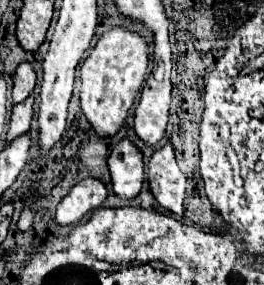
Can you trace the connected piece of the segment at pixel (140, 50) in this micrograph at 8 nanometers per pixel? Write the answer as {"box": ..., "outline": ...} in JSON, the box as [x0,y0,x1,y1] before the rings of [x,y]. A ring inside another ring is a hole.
{"box":[81,27,151,135],"outline":[[[109,27],[81,63],[81,109],[99,135],[115,135],[123,125],[147,73],[151,45],[127,27]]]}

